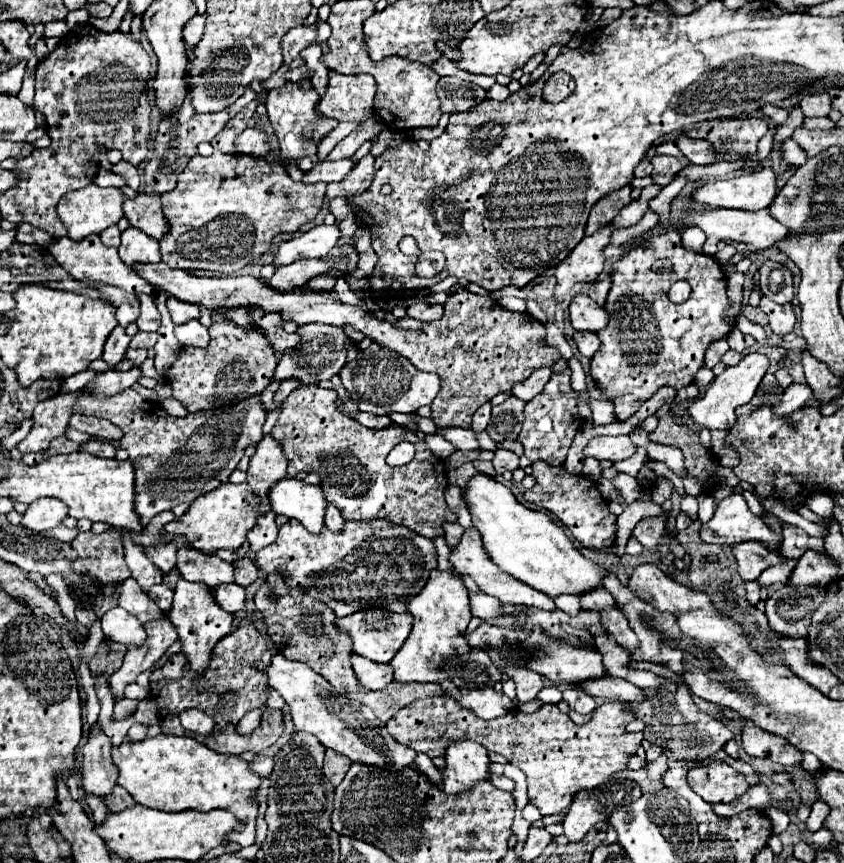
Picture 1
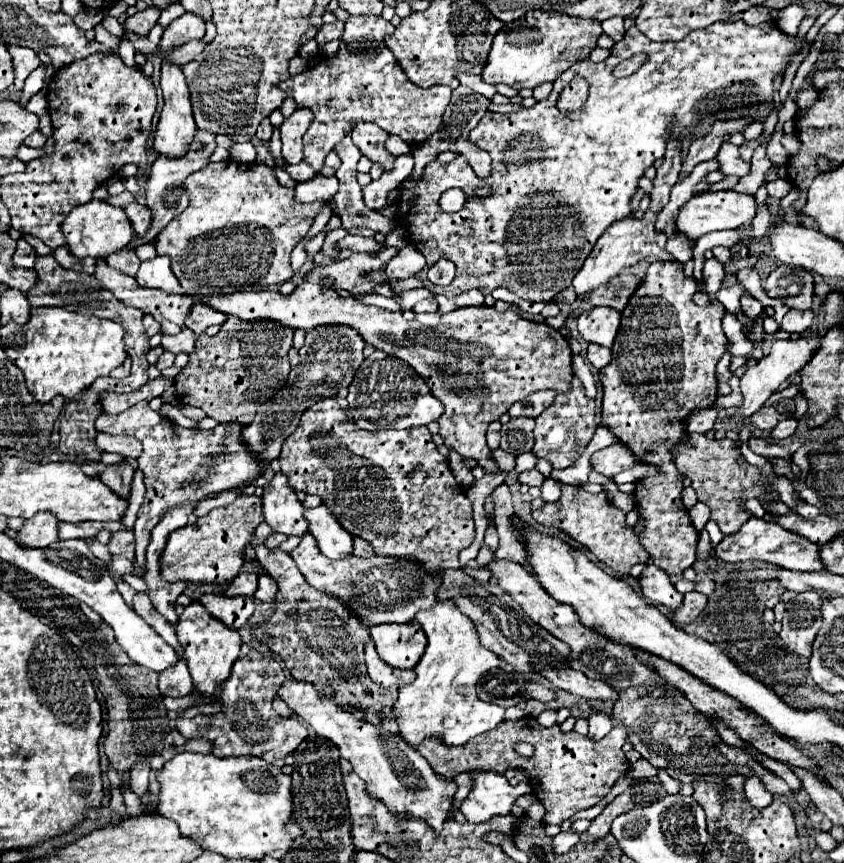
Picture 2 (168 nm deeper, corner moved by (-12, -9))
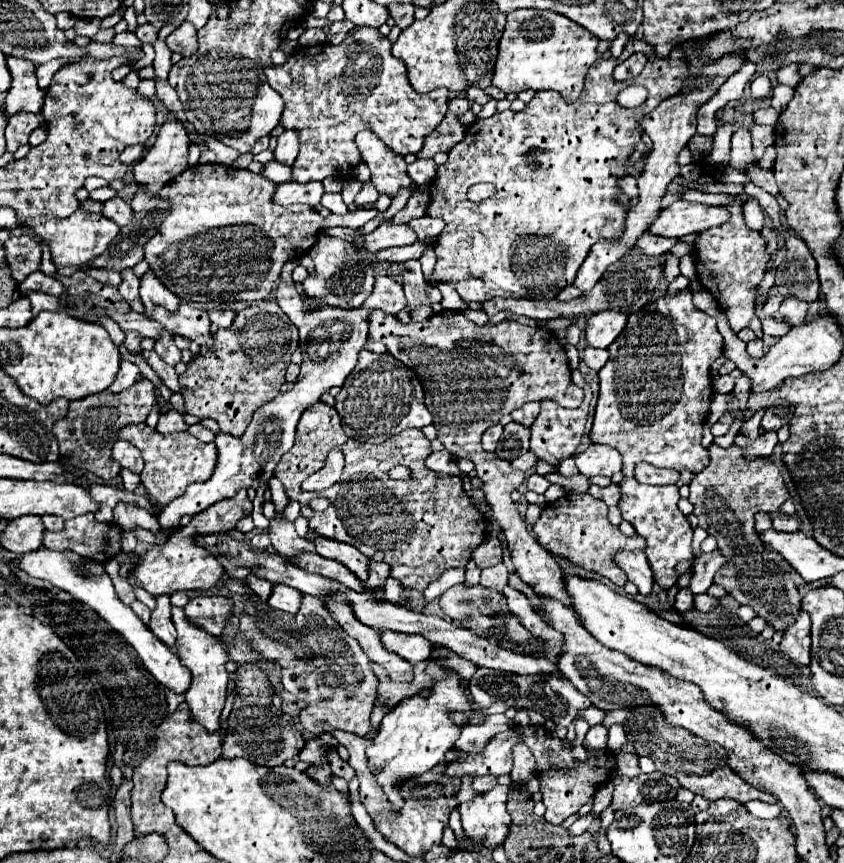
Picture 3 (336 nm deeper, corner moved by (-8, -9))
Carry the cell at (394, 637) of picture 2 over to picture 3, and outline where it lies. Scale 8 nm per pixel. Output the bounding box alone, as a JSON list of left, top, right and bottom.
[381,632,433,664]

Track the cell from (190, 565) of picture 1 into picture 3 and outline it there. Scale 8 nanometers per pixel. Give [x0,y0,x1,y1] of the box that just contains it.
[247,576,273,602]

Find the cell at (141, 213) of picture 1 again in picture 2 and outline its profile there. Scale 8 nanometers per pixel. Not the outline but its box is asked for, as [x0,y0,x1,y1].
[125,204,153,236]

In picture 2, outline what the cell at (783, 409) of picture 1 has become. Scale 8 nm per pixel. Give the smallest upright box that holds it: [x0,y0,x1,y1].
[773,418,799,438]

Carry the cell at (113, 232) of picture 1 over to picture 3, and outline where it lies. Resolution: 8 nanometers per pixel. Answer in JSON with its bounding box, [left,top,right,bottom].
[119,270,141,312]

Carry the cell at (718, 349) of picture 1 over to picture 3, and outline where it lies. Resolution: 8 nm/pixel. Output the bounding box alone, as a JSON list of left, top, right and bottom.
[713,376,735,394]

